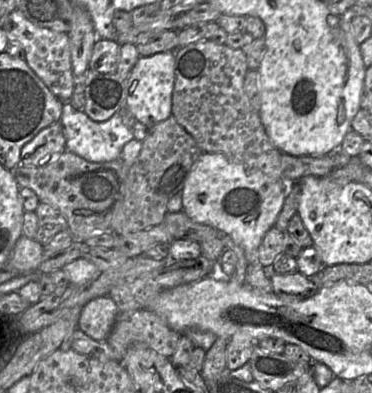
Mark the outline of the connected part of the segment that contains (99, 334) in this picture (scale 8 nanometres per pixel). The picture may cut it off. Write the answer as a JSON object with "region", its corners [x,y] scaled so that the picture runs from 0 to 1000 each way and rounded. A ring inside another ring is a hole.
{"region":[[[293,753],[253,758],[220,784],[210,837],[258,868],[282,868],[317,802],[320,786]]]}

